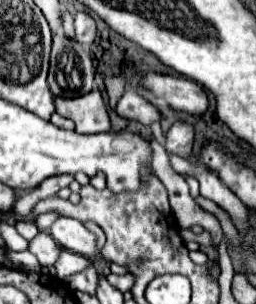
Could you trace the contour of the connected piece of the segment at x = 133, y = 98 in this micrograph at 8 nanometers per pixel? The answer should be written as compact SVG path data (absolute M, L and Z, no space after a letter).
M130 90L124 92L124 96L120 98L116 112L118 112L118 116L122 116L126 120L136 120L144 126L160 122L158 108L154 104L150 104L148 100L144 100L140 94L134 94Z

